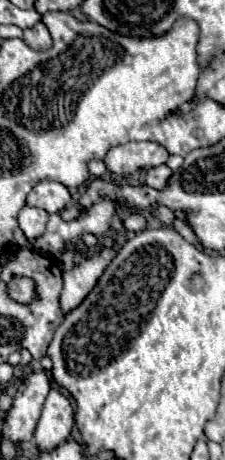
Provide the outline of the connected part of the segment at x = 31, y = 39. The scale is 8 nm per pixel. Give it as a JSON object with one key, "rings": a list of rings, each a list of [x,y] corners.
{"rings":[[[38,22],[36,26],[24,30],[24,42],[30,48],[34,48],[34,50],[44,50],[44,48],[50,48],[52,46],[50,32],[48,32],[48,28],[42,22]]]}

